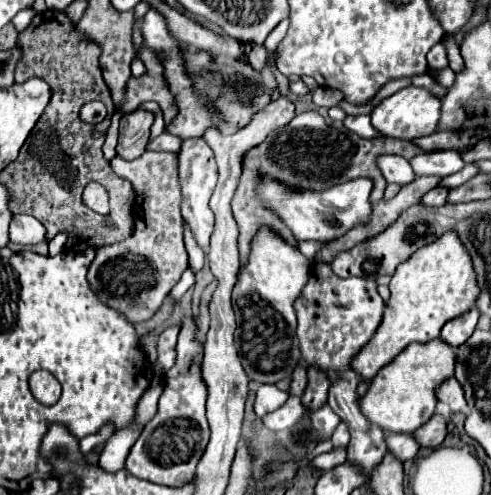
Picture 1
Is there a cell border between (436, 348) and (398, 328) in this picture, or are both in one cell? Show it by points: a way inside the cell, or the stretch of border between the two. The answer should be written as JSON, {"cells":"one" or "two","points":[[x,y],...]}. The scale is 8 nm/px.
{"cells":"two","points":[[369,384],[373,377],[387,363],[390,363],[399,355],[407,345],[414,342],[426,343],[431,341],[431,339],[440,337]]}

